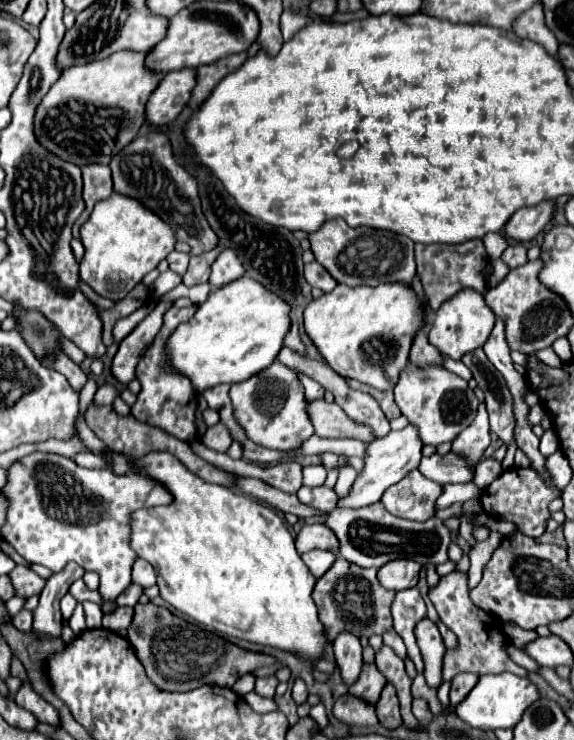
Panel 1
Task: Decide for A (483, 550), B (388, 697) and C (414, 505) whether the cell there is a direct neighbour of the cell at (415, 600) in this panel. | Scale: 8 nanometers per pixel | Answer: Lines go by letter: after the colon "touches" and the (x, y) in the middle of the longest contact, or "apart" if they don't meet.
A: apart
B: apart
C: apart

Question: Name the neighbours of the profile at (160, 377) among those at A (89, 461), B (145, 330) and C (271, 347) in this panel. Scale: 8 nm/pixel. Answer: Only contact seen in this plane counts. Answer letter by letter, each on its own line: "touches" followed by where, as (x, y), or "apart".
A: apart
B: touches (152, 341)
C: touches (166, 359)

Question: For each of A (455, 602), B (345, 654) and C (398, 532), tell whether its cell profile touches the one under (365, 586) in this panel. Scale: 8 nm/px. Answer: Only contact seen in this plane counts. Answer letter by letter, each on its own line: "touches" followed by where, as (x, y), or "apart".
A: apart
B: touches (348, 632)
C: touches (356, 563)

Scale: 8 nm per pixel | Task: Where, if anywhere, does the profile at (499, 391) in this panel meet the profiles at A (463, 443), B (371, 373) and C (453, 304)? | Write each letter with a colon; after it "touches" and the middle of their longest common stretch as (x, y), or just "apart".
A: touches (488, 418)
B: apart
C: touches (470, 352)

